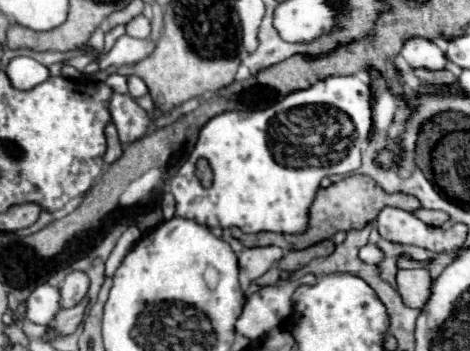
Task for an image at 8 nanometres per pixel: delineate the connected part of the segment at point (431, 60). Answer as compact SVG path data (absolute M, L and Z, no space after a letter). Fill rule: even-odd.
M443 36L435 40L424 40L424 38L410 38L400 56L404 62L416 70L416 68L426 68L426 70L444 70L448 66L448 58L445 51L448 40Z

